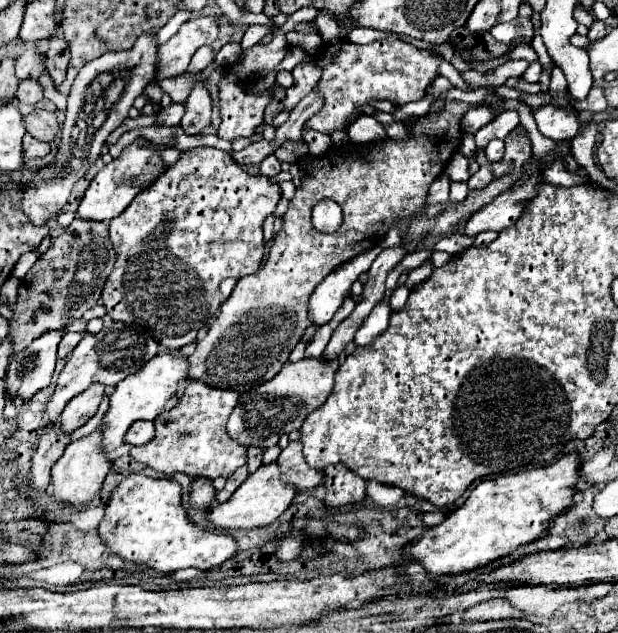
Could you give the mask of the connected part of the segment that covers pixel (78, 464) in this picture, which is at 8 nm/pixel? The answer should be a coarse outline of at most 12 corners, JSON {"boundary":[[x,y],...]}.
{"boundary":[[100,429],[52,465],[54,501],[90,503],[112,467]]}

